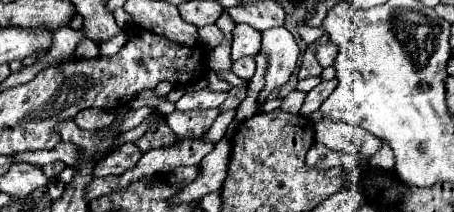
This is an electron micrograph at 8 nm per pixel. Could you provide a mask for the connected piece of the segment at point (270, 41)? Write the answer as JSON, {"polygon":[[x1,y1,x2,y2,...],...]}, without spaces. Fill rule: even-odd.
{"polygon":[[269,29,263,31,263,47,261,51,267,55,267,71,265,71,265,85,257,99,257,111,261,111,261,105,269,99,269,95,285,85,289,77,297,69,297,61,301,55,301,49,295,41,295,37,285,29]]}

